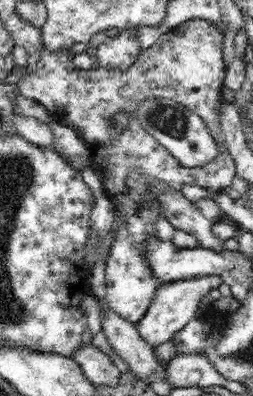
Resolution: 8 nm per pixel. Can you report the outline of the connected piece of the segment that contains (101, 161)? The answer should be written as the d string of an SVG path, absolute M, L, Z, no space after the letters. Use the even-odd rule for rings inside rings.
M205 19L186 20L183 24L176 26L164 32L158 40L147 49L141 49L135 62L126 71L121 71L105 66L94 66L90 71L84 71L77 68L69 55L63 51L41 51L35 70L32 73L25 74L16 84L17 94L22 94L25 98L32 98L41 106L45 106L49 116L53 121L63 123L74 130L79 130L81 139L91 150L91 156L95 161L95 171L102 172L105 175L106 194L113 200L115 206L115 225L118 223L109 256L106 260L105 279L106 294L105 300L112 311L133 324L145 316L148 306L153 302L157 290L162 286L162 281L158 280L153 271L149 270L149 263L145 263L145 255L142 254L141 244L145 242L147 236L156 234L155 227L157 220L162 216L158 207L158 200L154 198L150 191L150 184L153 181L161 181L163 185L181 191L184 184L198 185L205 189L225 192L233 180L236 178L236 167L231 154L228 152L228 146L225 143L225 137L221 133L221 123L219 123L219 108L221 108L221 90L224 86L226 76L226 66L222 59L222 40L223 32ZM147 98L170 98L183 104L196 112L207 125L211 136L215 137L219 145L219 154L211 164L194 170L182 166L159 142L149 134L141 123L137 122L137 106L145 102ZM117 112L126 112L129 120L127 128L123 129L115 125L115 114Z

